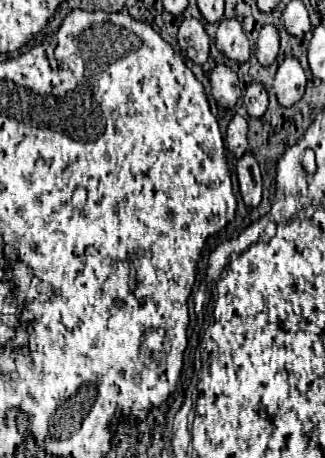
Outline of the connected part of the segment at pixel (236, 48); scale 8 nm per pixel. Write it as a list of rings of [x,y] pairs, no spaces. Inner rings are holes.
[[[236,18],[222,20],[216,32],[216,48],[230,60],[246,62],[250,56],[250,42]]]

